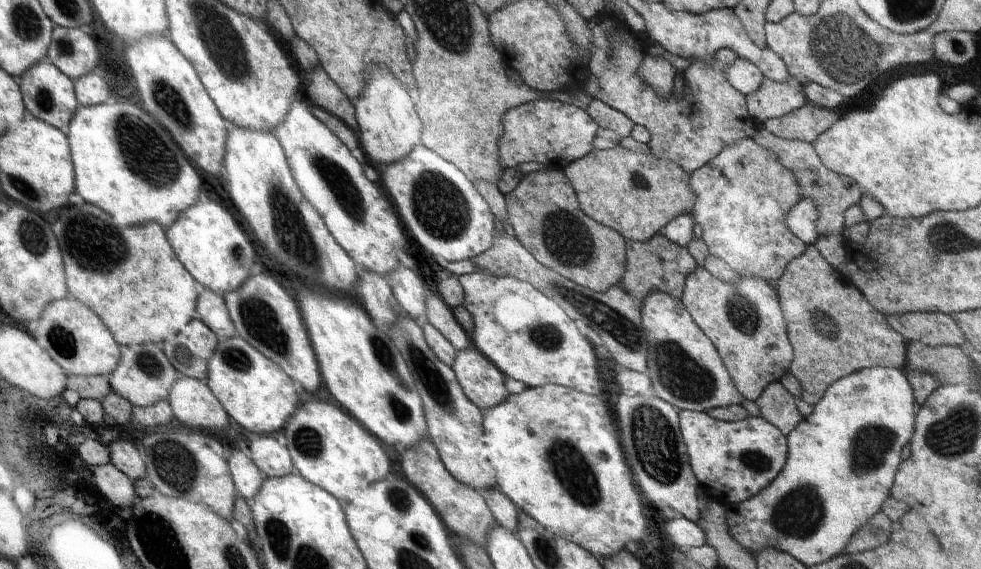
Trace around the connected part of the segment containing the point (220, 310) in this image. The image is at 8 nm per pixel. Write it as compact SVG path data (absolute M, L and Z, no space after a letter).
M203 288L199 291L196 312L199 319L214 332L218 339L232 338L237 335L223 296L213 290Z

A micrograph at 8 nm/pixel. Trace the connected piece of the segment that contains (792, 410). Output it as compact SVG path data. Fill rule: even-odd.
M780 381L771 382L755 400L762 417L778 427L787 437L802 422L803 416L796 408L796 400Z

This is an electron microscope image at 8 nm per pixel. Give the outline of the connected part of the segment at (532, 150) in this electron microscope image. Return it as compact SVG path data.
M533 100L511 108L502 116L504 134L498 142L502 168L539 163L548 169L563 170L595 149L598 125L587 111L562 101Z

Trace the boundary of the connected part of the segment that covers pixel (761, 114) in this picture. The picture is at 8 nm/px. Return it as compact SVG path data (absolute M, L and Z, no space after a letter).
M764 76L758 90L746 96L748 112L754 121L762 124L766 119L800 110L809 102L804 94L804 87L796 78L790 76L786 78L786 82L776 82Z

